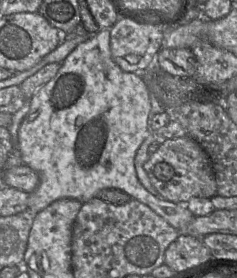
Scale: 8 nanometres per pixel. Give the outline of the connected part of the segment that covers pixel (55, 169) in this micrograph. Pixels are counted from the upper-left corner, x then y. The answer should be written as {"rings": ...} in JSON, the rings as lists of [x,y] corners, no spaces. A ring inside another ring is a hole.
{"rings":[[[103,29],[79,44],[61,63],[57,74],[31,97],[29,111],[18,130],[18,140],[22,162],[38,174],[39,184],[29,193],[25,211],[34,217],[56,200],[71,198],[84,203],[96,197],[102,189],[116,188],[147,205],[176,230],[185,229],[195,218],[186,204],[173,203],[151,194],[137,178],[134,159],[149,134],[150,92],[140,74],[125,72],[114,62],[110,33],[110,29]]]}

